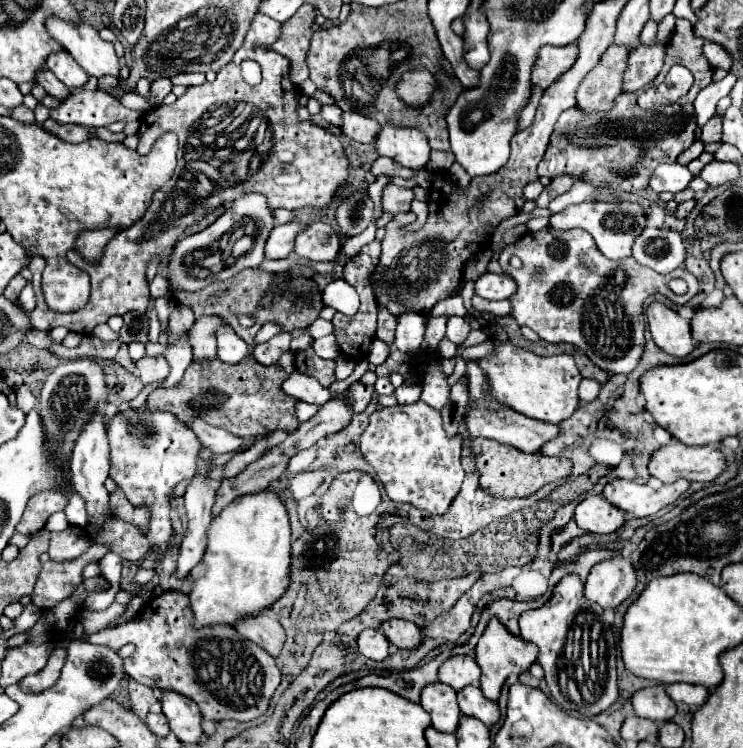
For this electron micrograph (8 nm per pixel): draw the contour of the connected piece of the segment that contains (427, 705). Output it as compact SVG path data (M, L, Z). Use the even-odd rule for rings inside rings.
M442 682L430 684L422 690L422 708L430 714L432 726L438 732L456 732L460 724L460 708L456 702L456 692L448 690Z

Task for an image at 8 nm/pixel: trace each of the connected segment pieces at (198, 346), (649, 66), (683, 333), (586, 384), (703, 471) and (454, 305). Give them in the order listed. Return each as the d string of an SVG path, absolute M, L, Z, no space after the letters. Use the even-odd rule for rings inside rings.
M206 316L206 318L200 318L194 322L192 332L188 336L188 342L194 346L194 360L206 360L206 358L216 356L214 330L218 326L226 326L226 322L222 322L220 318L214 318L214 316Z
M640 44L628 58L628 66L624 70L624 84L622 92L636 92L650 84L664 62L664 44L654 44L654 46L644 46Z
M654 302L650 304L646 316L652 340L660 350L676 358L686 358L694 350L696 344L690 334L690 324L674 310L666 308L660 302Z
M582 380L580 382L580 400L582 402L592 402L598 398L600 384L596 380Z
M672 440L654 452L650 474L664 484L680 478L690 482L714 482L726 470L726 458L716 446L686 446Z
M452 296L452 298L440 300L440 302L430 310L430 314L432 314L432 316L440 316L440 314L458 314L458 316L466 316L466 308L464 308L460 296Z

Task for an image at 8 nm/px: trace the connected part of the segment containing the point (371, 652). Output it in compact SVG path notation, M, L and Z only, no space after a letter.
M368 628L358 636L358 652L362 656L370 658L370 660L382 662L382 660L386 660L390 656L392 646L390 646L390 642L388 642L388 638L384 636L382 630Z

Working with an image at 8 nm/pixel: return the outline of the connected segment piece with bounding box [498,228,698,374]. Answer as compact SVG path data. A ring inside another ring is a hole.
M542 228L532 234L528 232L516 244L502 250L498 264L518 282L518 292L510 298L516 322L532 328L546 342L568 342L578 346L608 374L632 372L644 354L642 306L646 298L662 294L670 302L684 306L698 294L698 280L688 270L678 268L660 276L640 266L634 258L608 260L584 230L556 232L552 228ZM512 256L522 260L524 266L520 270L510 266ZM672 278L686 280L688 292L684 296L676 296L666 288L666 282Z

